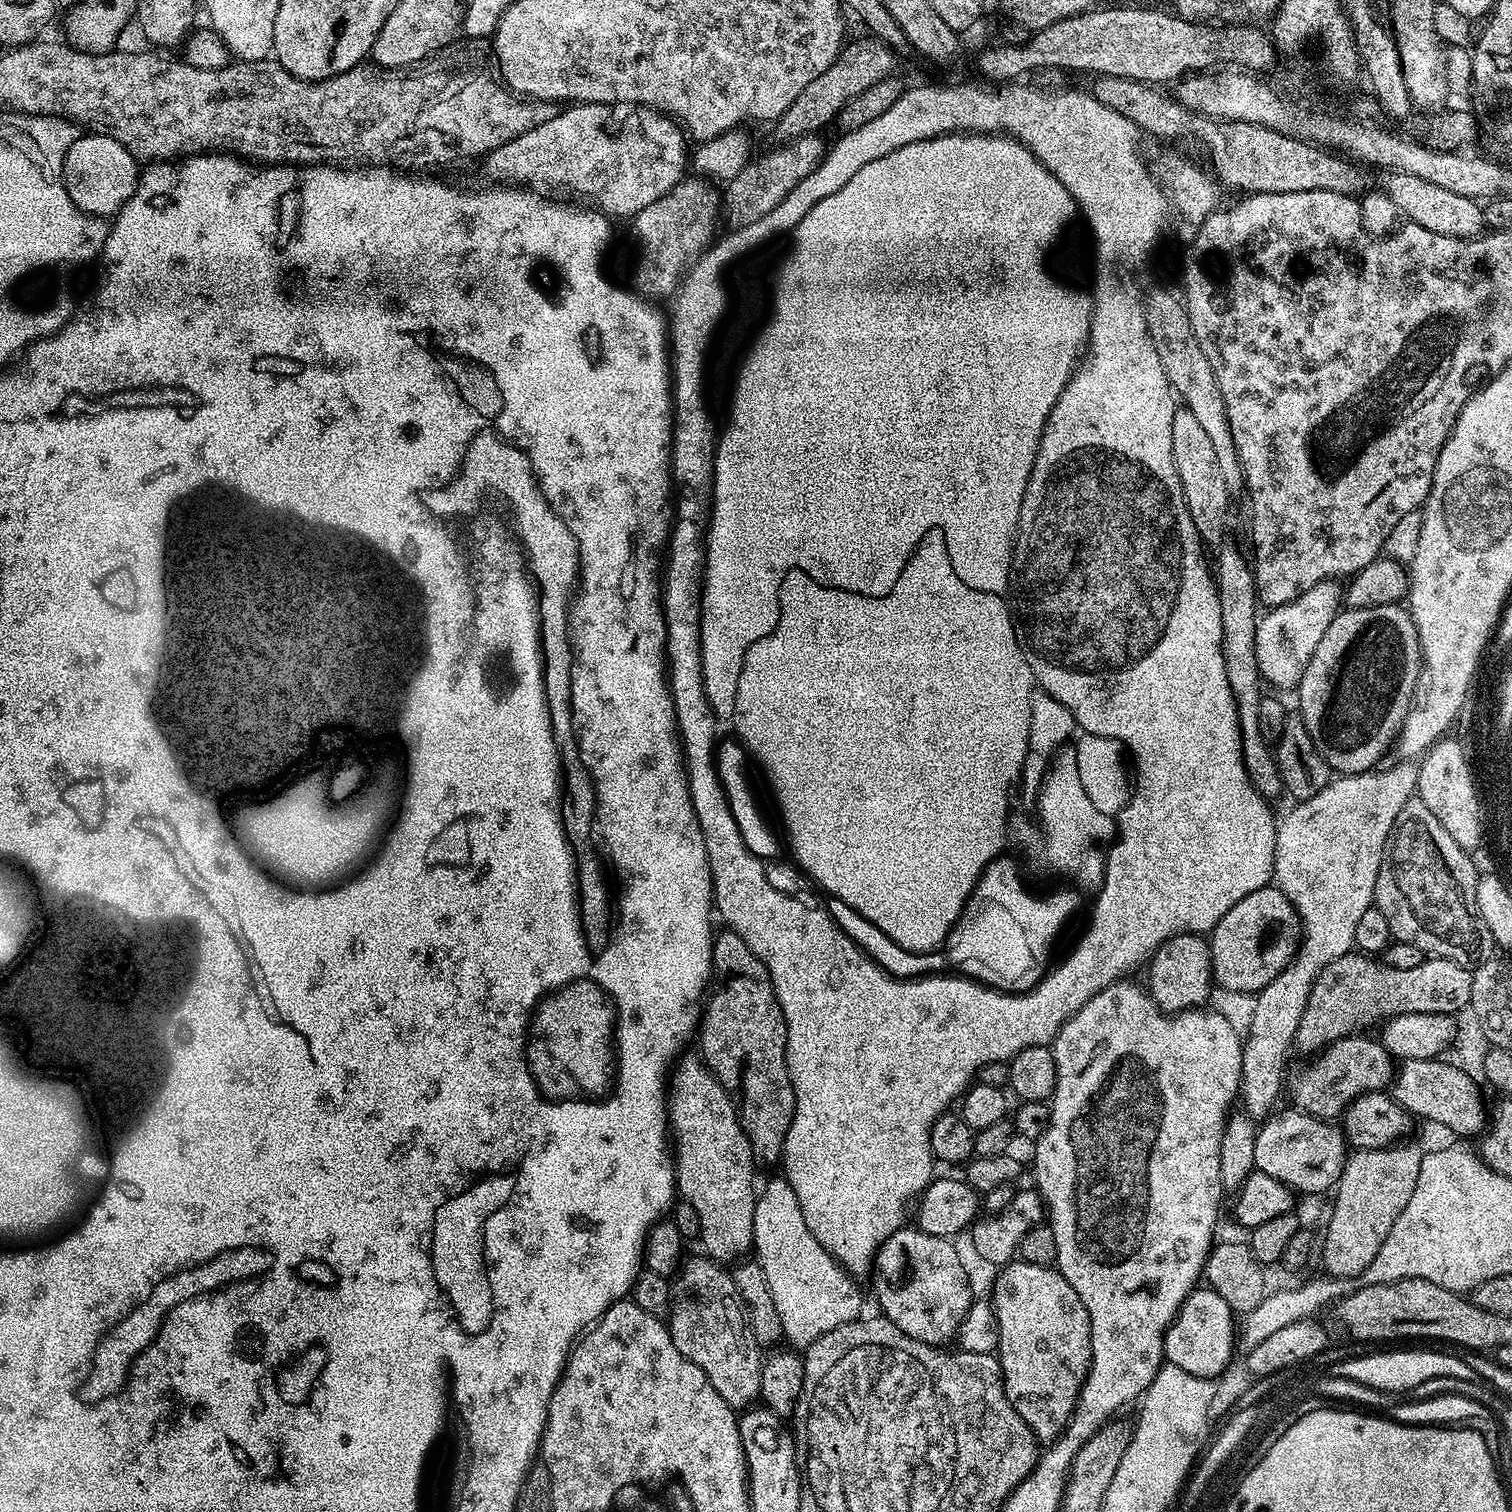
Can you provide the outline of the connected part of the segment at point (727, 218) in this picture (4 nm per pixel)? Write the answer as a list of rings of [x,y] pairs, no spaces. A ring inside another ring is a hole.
[[[820,134],[803,136],[791,140],[789,144],[773,147],[773,152],[766,153],[758,160],[749,159],[745,168],[733,180],[723,185],[723,223],[728,223],[727,227],[735,230],[750,226],[758,222],[758,218],[770,214],[770,210],[774,210],[774,206],[778,206],[778,202],[782,202],[782,198],[786,198],[786,194],[790,194],[790,190],[794,190],[794,186],[798,186],[798,182],[802,182],[802,178],[806,178],[810,170],[819,166],[826,151],[826,140],[824,144],[822,137]]]

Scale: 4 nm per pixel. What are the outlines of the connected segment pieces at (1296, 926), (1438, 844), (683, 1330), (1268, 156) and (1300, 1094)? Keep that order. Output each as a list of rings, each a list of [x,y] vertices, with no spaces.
[[[1269,886],[1246,894],[1242,902],[1222,914],[1222,922],[1210,933],[1215,983],[1228,992],[1259,994],[1275,976],[1287,970],[1288,963],[1296,957],[1301,939],[1300,915],[1279,888]]]
[[[1419,798],[1408,800],[1398,810],[1398,818],[1394,818],[1372,899],[1390,926],[1393,941],[1410,942],[1410,946],[1418,946],[1429,957],[1453,960],[1463,968],[1472,968],[1485,955],[1486,932],[1469,908],[1469,901],[1467,904],[1463,900],[1456,876],[1441,851],[1449,835],[1446,826],[1430,814],[1426,802]]]
[[[699,1254],[691,1260],[685,1259],[678,1269],[678,1275],[670,1284],[670,1315],[667,1317],[668,1333],[674,1338],[674,1346],[682,1350],[682,1354],[706,1378],[710,1378],[710,1386],[722,1394],[722,1402],[726,1402],[737,1410],[747,1410],[760,1400],[759,1382],[762,1379],[762,1349],[748,1328],[748,1317],[744,1314],[744,1303],[740,1300],[732,1273],[723,1263],[708,1259]]]
[[[1096,76],[1090,91],[1096,101],[1122,114],[1142,131],[1158,138],[1194,140],[1210,153],[1215,179],[1223,186],[1251,193],[1298,193],[1302,190],[1330,190],[1332,193],[1357,195],[1364,189],[1361,167],[1305,139],[1262,127],[1260,124],[1220,121],[1182,107],[1151,85],[1117,76]]]
[[[1368,1034],[1344,1036],[1342,1039],[1326,1045],[1313,1060],[1316,1060],[1313,1064],[1304,1064],[1301,1068],[1296,1069],[1293,1067],[1287,1073],[1286,1096],[1292,1099],[1291,1107],[1293,1109],[1305,1112],[1307,1116],[1317,1116],[1320,1120],[1335,1121],[1351,1100],[1367,1092],[1383,1092],[1394,1080],[1394,1058],[1385,1050],[1379,1039],[1372,1037],[1371,1040]]]

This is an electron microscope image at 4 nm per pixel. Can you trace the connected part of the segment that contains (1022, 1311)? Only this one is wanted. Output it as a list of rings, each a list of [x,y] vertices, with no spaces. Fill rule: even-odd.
[[[1017,1259],[1003,1265],[997,1272],[1000,1273],[996,1276],[996,1285],[992,1288],[990,1299],[1000,1335],[998,1359],[1000,1372],[1004,1376],[1006,1398],[1010,1406],[1018,1410],[1022,1422],[1026,1422],[1037,1441],[1044,1442],[1063,1433],[1076,1408],[1080,1387],[1088,1376],[1088,1368],[1092,1364],[1090,1318],[1086,1314],[1086,1306],[1082,1306],[1074,1291],[1074,1286],[1066,1282],[1064,1275],[1055,1266],[1031,1264]]]

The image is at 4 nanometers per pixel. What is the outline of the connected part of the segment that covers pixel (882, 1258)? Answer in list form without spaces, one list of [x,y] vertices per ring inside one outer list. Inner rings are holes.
[[[905,1226],[890,1234],[890,1238],[880,1244],[876,1258],[872,1261],[870,1281],[872,1280],[872,1288],[876,1291],[876,1300],[884,1311],[881,1313],[887,1320],[894,1322],[894,1326],[898,1326],[902,1334],[923,1344],[951,1345],[962,1324],[962,1318],[966,1318],[966,1310],[970,1310],[974,1299],[972,1288],[968,1285],[968,1272],[960,1261],[959,1250],[952,1244],[955,1243],[951,1239],[943,1240],[934,1234],[921,1232],[915,1226]]]

